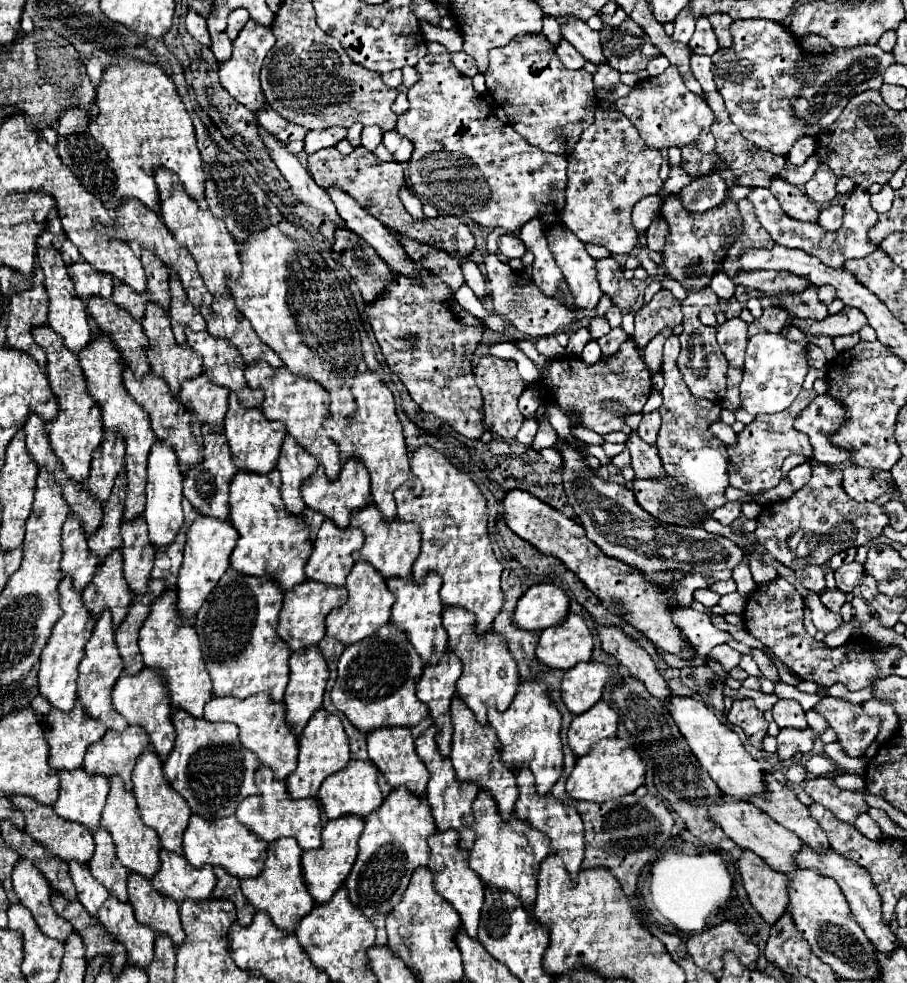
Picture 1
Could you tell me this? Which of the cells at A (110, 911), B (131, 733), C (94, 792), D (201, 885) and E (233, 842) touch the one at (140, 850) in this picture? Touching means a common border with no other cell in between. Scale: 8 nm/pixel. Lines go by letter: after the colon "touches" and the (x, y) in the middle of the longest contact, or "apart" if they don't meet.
A: apart
B: touches (122, 783)
C: touches (104, 804)
D: touches (159, 865)
E: apart

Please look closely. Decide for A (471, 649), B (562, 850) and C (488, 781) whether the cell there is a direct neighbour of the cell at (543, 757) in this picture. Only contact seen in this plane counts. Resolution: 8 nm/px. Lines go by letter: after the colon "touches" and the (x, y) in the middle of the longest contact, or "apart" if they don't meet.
A: touches (505, 709)
B: touches (533, 780)
C: touches (497, 750)

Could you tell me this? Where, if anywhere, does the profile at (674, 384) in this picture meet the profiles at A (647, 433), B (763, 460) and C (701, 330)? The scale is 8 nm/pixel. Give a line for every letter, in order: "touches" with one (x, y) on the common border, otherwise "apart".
A: touches (659, 426)
B: touches (728, 465)
C: touches (684, 379)

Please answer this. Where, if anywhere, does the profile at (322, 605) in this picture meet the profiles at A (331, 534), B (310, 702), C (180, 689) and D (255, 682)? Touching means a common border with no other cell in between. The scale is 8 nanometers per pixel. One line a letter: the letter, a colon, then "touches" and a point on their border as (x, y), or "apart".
A: touches (324, 584)
B: touches (303, 651)
C: apart
D: touches (277, 626)

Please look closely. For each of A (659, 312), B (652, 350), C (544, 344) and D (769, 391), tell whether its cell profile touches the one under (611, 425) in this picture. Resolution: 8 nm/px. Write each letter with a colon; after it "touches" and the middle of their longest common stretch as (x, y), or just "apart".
A: touches (635, 346)
B: touches (645, 365)
C: touches (558, 357)
D: apart

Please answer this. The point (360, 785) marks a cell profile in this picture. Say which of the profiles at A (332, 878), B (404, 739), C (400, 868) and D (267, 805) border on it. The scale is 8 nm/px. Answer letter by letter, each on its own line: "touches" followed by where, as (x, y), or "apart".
A: touches (349, 816)
B: touches (375, 766)
C: touches (374, 810)
D: touches (319, 804)

